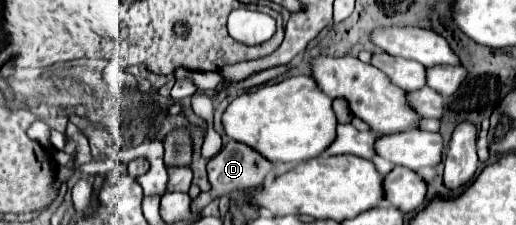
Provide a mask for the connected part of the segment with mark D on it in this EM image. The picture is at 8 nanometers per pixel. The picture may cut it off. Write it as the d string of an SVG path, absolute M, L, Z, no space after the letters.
M230 140L206 166L212 198L234 190L250 190L264 184L272 164L246 144Z

